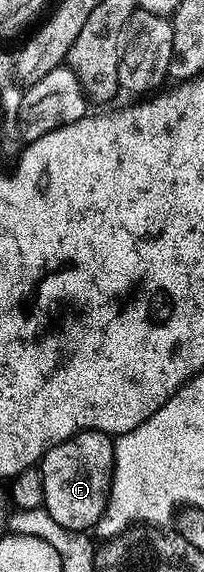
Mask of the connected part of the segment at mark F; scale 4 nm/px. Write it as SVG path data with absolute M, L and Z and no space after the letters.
M86 428L52 446L41 458L43 509L49 513L51 520L55 520L55 524L78 532L88 531L88 526L89 529L96 527L99 514L107 505L113 477L113 443L110 435Z

